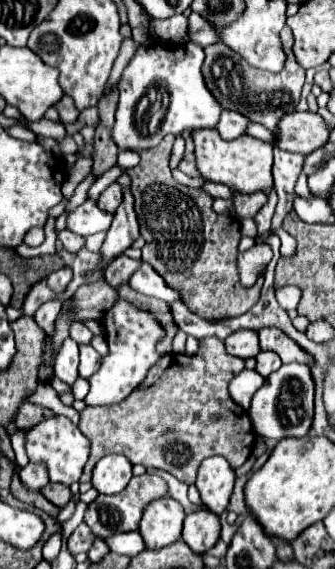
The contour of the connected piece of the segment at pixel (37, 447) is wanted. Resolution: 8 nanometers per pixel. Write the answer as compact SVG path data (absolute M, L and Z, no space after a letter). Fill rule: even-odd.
M52 416L48 420L42 420L40 424L36 424L34 428L30 428L26 432L26 452L28 452L30 462L46 464L50 482L60 482L60 484L70 486L72 482L80 480L82 468L84 468L88 452L90 452L90 442L70 418Z

